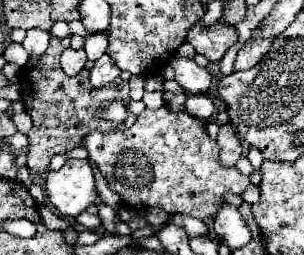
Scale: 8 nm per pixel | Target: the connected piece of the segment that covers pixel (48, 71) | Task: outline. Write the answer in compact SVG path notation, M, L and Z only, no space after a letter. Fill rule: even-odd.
M71 38L50 39L48 51L40 57L32 57L20 69L20 85L22 85L22 101L26 113L32 117L34 127L30 129L30 151L28 151L28 169L34 173L44 173L50 165L50 159L58 153L68 153L70 149L78 147L82 139L98 129L108 131L116 129L112 121L104 121L98 117L98 111L104 109L112 101L130 101L128 99L128 81L116 79L114 83L94 89L88 81L88 71L80 71L76 77L68 77L60 67L62 52L70 47Z

